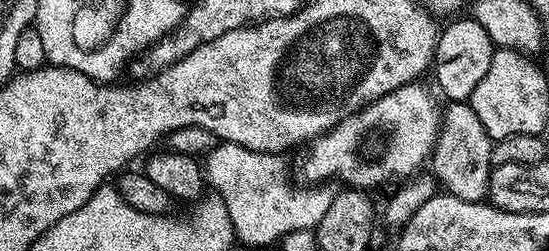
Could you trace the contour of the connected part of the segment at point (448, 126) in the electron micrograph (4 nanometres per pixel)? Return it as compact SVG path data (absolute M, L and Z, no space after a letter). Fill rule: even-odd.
M454 101L445 108L441 132L432 158L432 174L441 190L464 201L483 202L490 193L490 172L495 166L495 140L480 125L480 117L471 109L469 102Z

